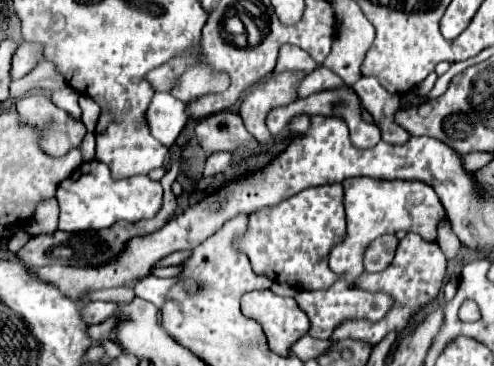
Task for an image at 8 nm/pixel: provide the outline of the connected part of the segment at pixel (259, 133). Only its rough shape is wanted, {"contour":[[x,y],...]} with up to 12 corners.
{"contour":[[305,71],[273,73],[239,105],[247,131],[267,143],[271,109],[299,99]]}

